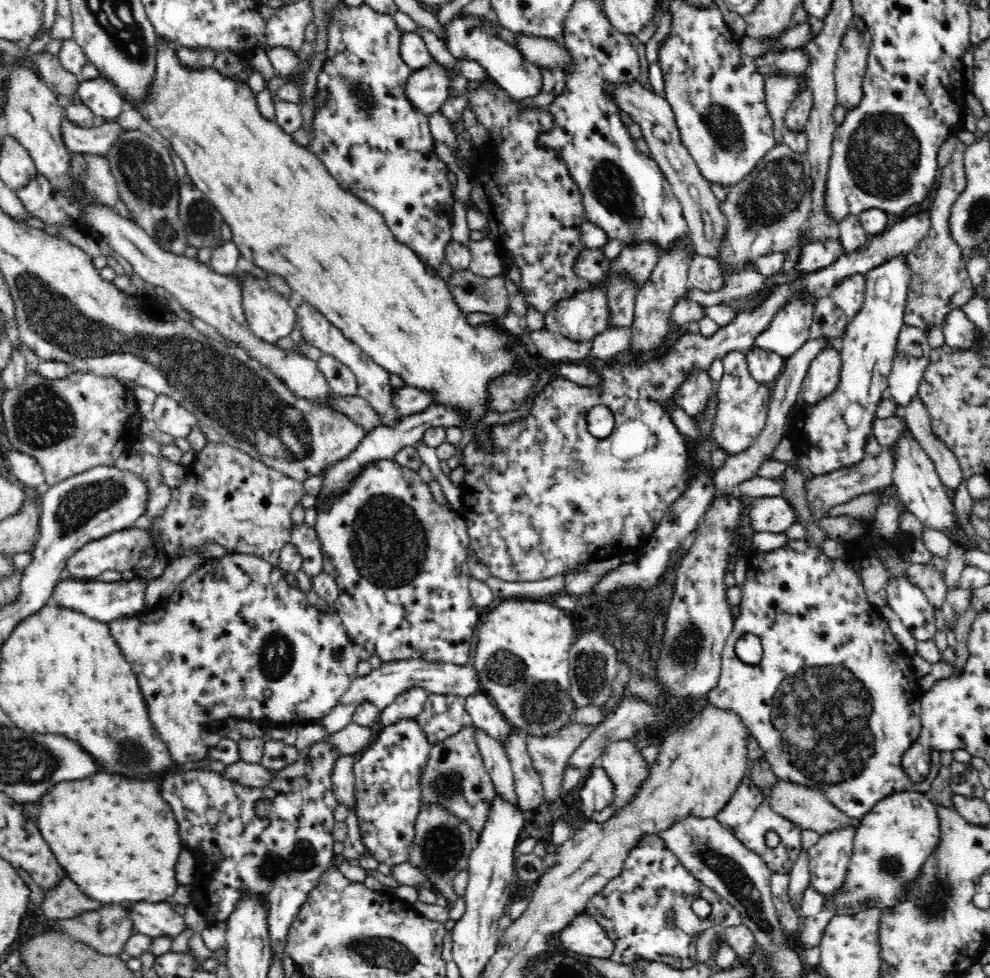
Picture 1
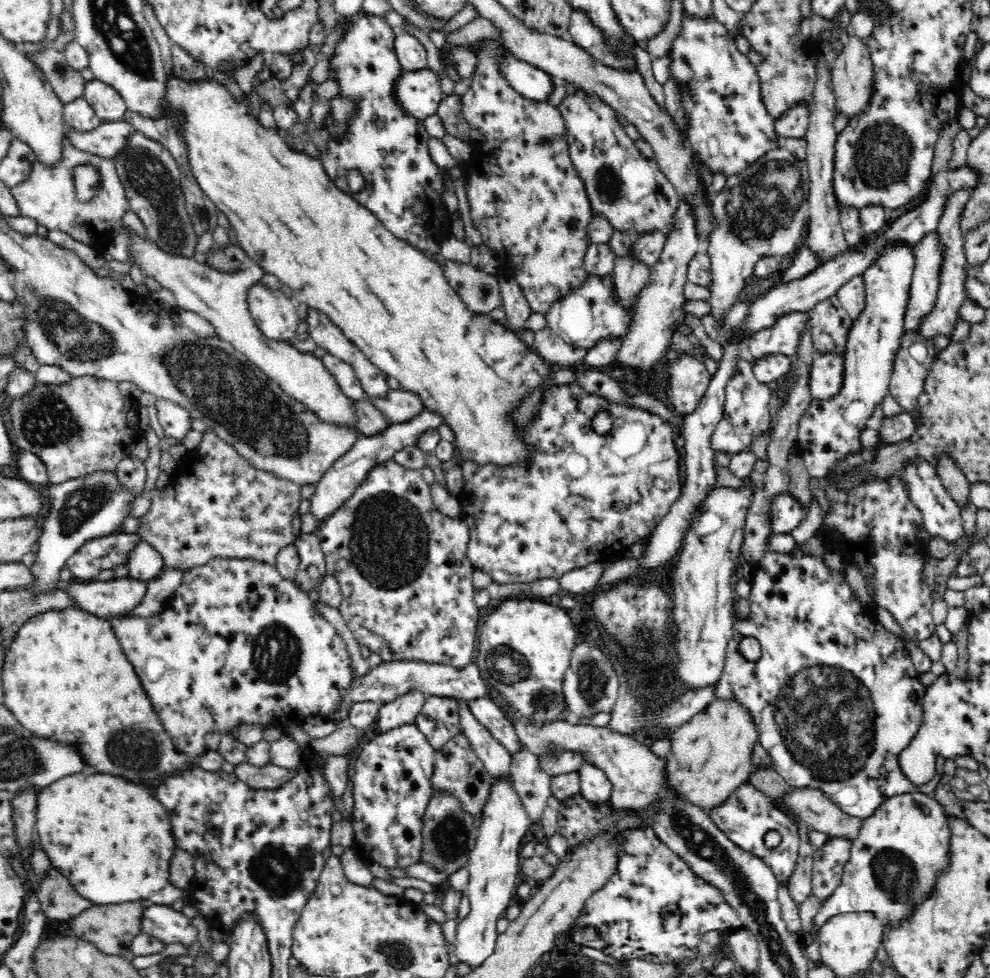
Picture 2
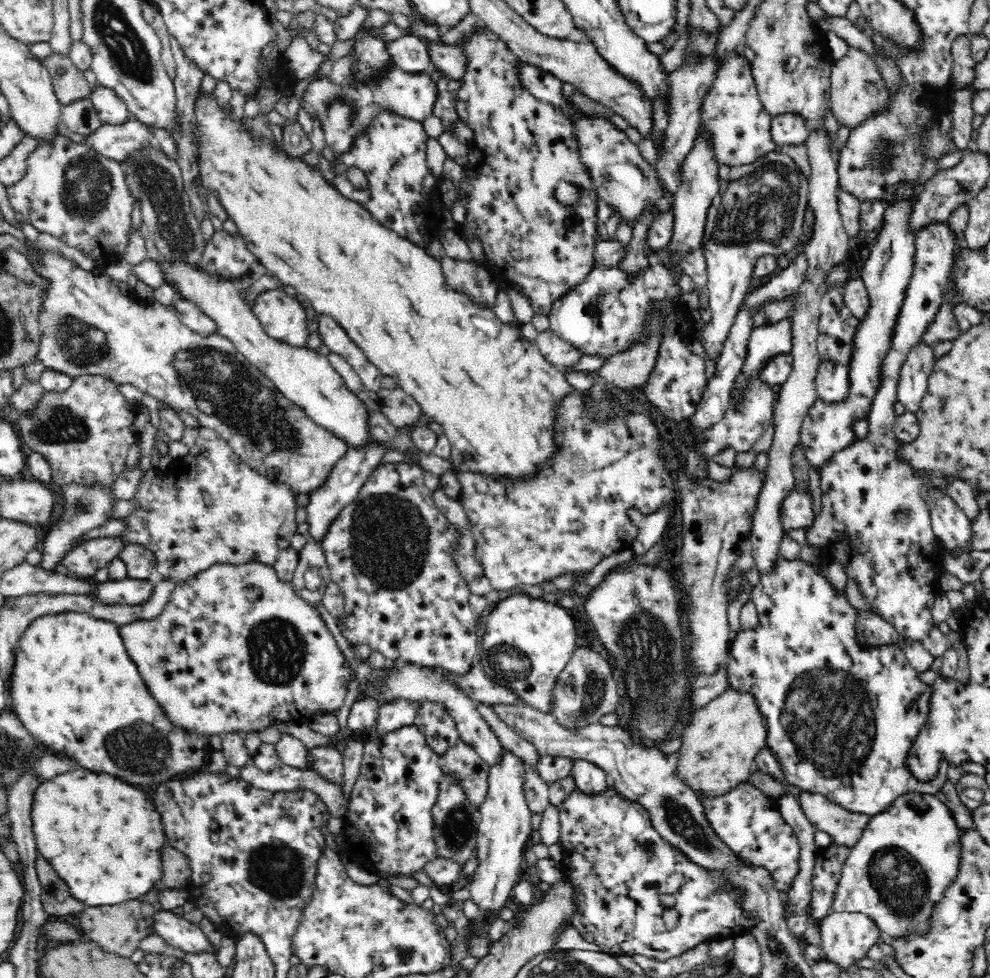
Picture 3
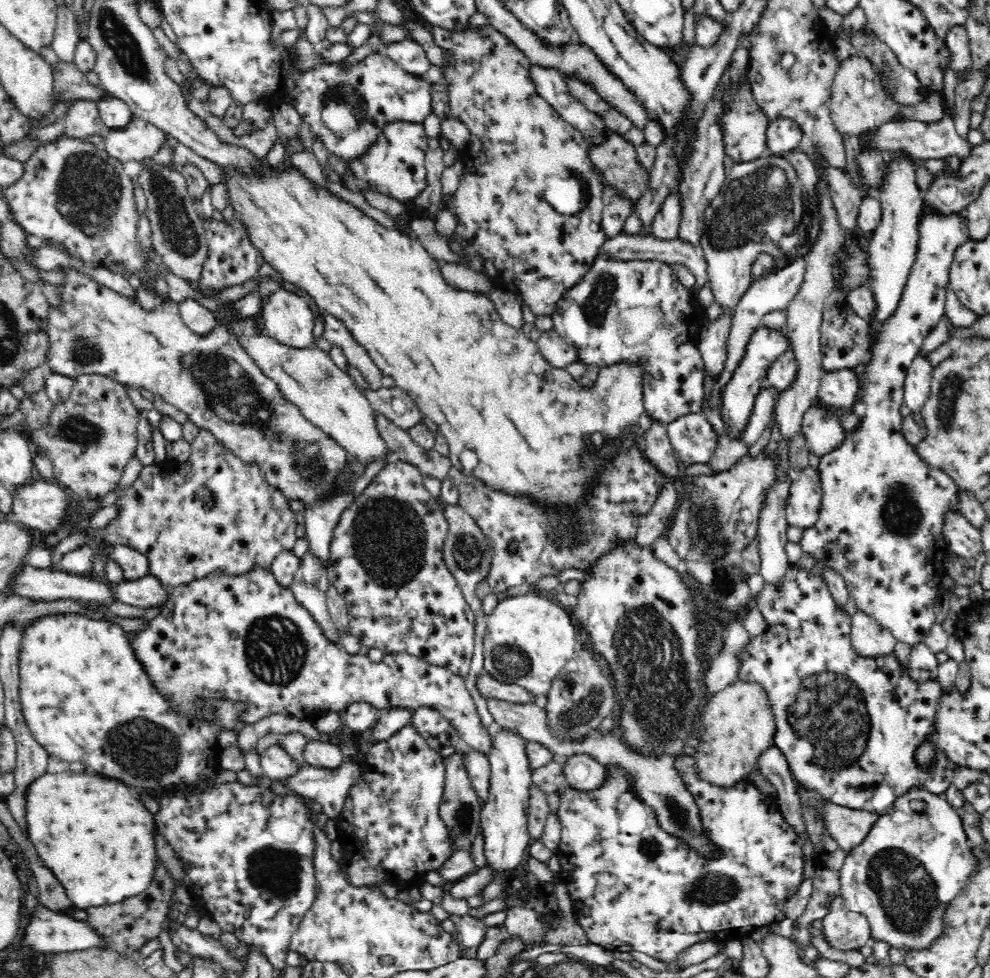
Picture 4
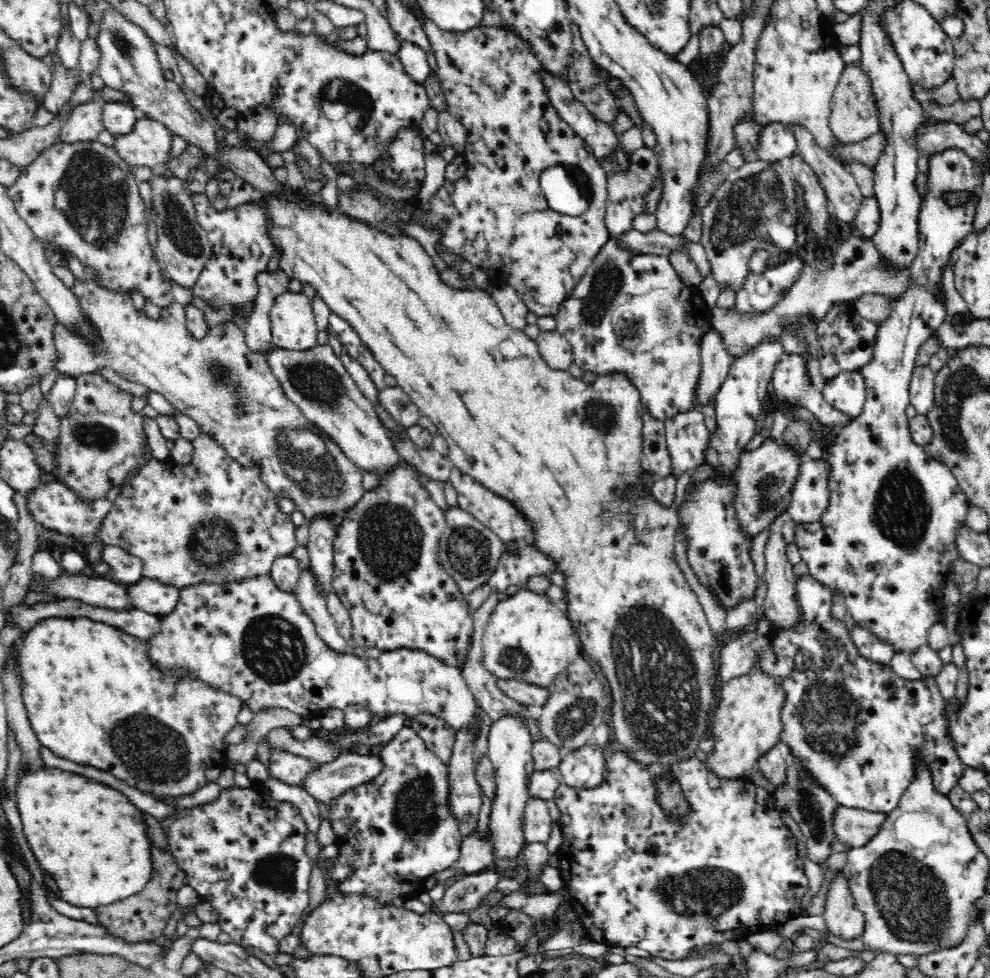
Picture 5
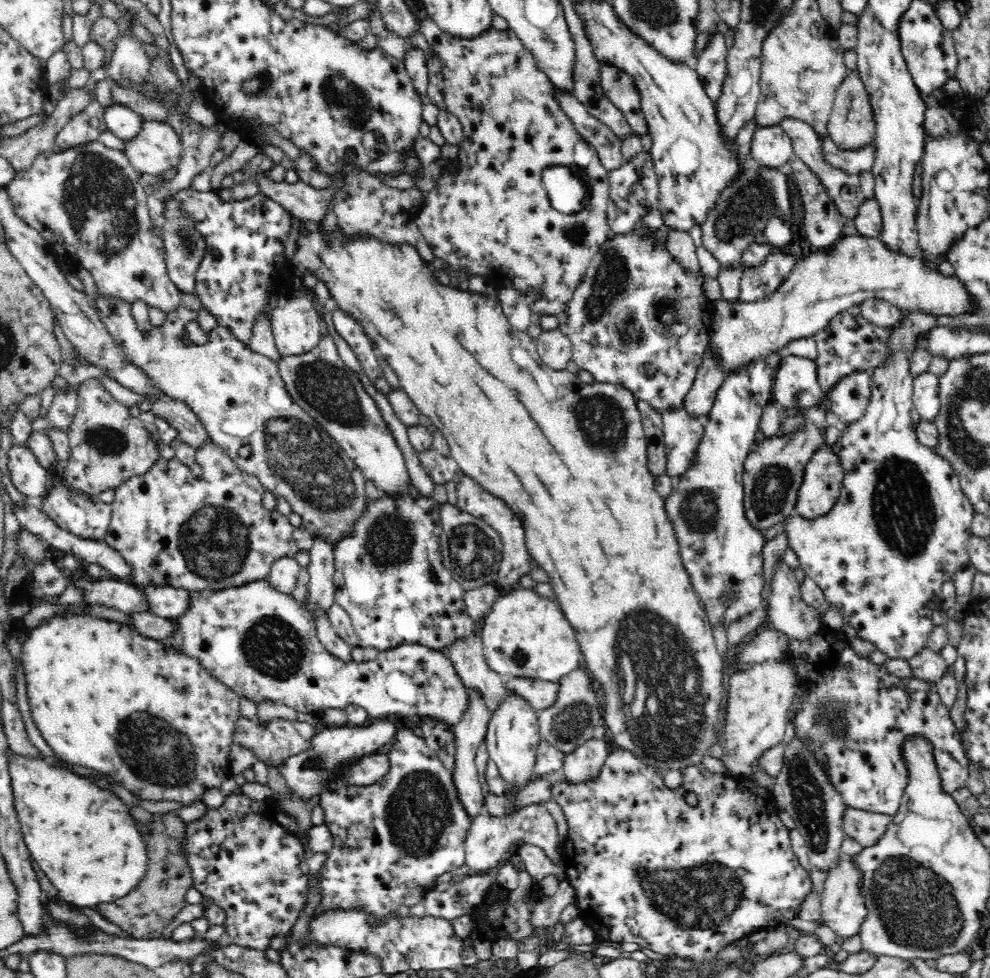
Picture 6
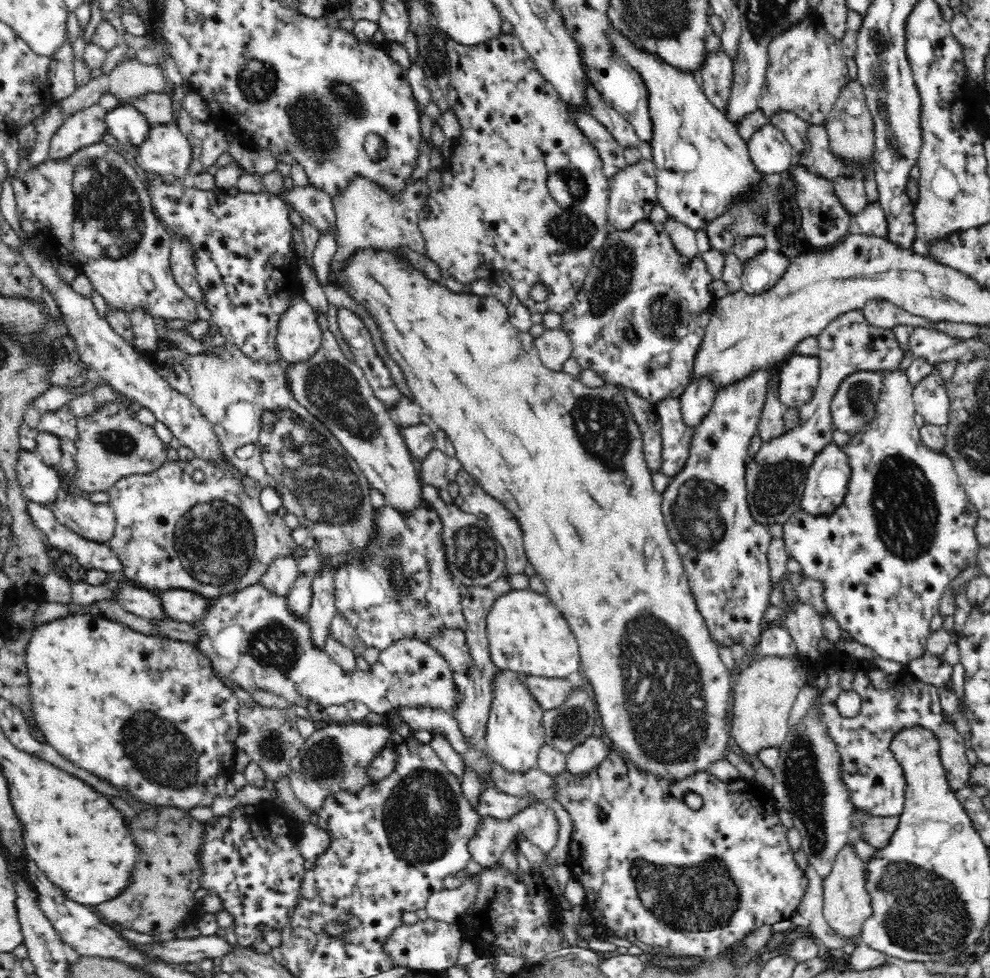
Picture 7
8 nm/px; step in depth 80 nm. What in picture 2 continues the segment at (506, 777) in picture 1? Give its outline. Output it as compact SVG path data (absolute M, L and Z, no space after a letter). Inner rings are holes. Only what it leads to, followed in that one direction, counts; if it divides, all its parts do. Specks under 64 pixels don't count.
M460 698L454 699L457 703L461 733L468 739L486 770L492 776L507 773L512 763L512 757L508 751L492 736L488 728L478 721L468 701Z

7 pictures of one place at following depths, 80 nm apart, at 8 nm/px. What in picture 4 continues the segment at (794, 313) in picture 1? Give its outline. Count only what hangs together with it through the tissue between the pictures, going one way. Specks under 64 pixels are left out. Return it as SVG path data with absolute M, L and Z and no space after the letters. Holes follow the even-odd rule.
M760 325L745 346L744 354L732 371L730 380L719 390L719 415L721 416L726 434L730 440L739 440L746 430L750 416L754 412L754 404L762 388L767 386L768 370L770 366L791 348L789 340L777 329Z

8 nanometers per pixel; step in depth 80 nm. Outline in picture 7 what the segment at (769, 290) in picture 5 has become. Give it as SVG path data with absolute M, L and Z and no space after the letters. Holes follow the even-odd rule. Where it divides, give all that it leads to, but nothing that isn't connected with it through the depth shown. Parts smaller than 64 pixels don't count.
M764 247L743 263L741 288L748 294L766 292L780 280L790 260L780 250Z

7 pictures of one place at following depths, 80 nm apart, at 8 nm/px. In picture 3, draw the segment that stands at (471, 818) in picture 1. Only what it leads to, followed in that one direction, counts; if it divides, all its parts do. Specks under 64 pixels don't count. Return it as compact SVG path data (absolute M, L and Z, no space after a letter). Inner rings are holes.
M461 738L456 742L456 746L451 745L446 754L441 755L441 766L444 774L448 771L456 771L458 777L460 777L460 783L466 791L466 797L468 801L474 803L474 805L480 806L486 796L487 788L489 787L489 766L480 755L476 752L476 749L472 748L469 744L466 744Z

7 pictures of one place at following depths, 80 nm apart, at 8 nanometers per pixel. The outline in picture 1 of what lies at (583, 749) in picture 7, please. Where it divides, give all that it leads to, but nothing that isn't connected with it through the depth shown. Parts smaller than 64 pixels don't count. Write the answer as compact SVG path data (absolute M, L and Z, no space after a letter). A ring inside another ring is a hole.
M600 766L589 768L584 785L577 791L580 808L586 812L603 810L613 802L614 783L607 772Z

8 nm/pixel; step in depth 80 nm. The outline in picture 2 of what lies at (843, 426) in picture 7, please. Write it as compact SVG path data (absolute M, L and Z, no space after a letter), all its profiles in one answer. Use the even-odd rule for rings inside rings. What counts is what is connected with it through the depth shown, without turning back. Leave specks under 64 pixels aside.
M818 354L810 372L810 389L814 398L830 400L840 394L844 384L844 358L835 354Z

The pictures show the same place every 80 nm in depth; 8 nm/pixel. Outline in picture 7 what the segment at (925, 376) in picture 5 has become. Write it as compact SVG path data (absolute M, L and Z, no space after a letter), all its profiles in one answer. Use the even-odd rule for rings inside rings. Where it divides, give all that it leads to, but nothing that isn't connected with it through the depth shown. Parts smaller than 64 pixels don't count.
M933 372L913 388L913 401L916 412L921 414L925 423L945 427L950 420L952 401L946 389L945 380Z

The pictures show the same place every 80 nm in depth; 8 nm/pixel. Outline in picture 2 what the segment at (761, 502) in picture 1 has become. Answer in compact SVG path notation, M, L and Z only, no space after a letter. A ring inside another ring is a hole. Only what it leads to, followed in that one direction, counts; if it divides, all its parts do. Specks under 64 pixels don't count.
M780 494L772 502L772 522L775 534L790 533L803 524L806 507L798 497L792 494Z

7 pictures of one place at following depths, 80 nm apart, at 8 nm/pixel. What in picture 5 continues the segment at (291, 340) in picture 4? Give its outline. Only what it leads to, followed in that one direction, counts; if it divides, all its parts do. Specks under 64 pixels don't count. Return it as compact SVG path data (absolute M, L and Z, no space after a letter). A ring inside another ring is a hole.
M284 292L270 310L273 342L284 351L305 351L318 344L318 326L310 298L304 293Z

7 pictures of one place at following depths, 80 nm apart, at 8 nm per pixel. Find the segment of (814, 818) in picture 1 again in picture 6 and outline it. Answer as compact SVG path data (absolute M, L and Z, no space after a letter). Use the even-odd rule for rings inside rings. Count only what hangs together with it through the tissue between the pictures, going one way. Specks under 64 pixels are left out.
M848 808L844 820L844 831L846 836L856 840L862 847L876 846L893 821L894 817L886 814Z

